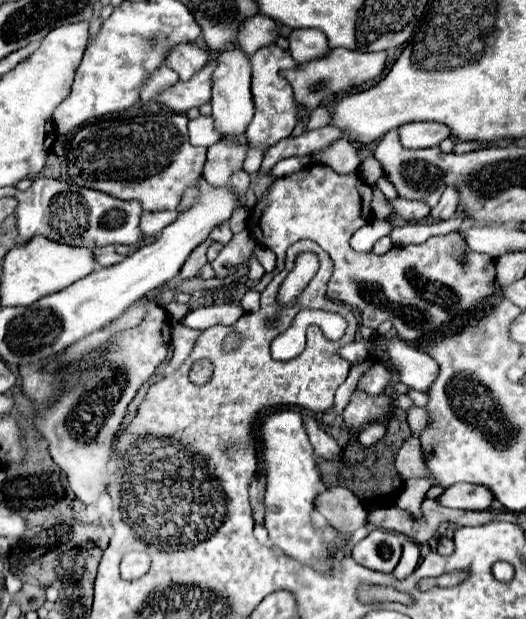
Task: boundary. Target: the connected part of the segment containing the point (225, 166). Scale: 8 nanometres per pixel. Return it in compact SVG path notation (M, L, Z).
M220 140L208 148L208 162L204 166L204 178L212 186L224 186L230 182L230 174L240 168L246 154L246 144L232 144Z

